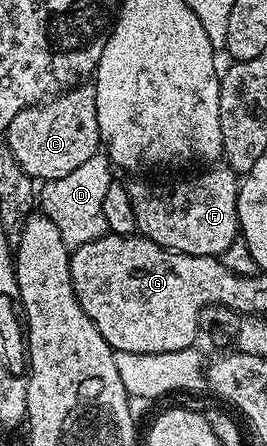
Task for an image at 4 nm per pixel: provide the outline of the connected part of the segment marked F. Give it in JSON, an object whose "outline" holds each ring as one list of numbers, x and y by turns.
{"outline":[[211,166,200,176,175,180,172,184,150,184,135,180,126,185,132,202,138,235,170,252,190,256,222,257,240,239,237,194,240,181,230,168]]}

